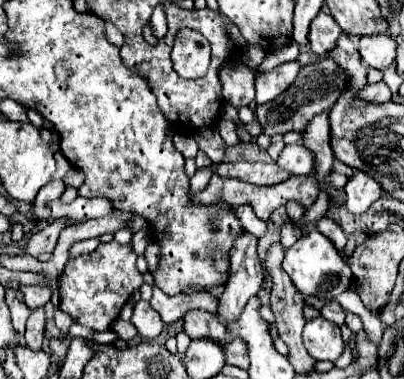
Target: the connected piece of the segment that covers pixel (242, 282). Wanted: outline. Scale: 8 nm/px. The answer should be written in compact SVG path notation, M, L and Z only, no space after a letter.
M244 232L230 252L230 278L218 300L216 312L222 324L234 322L236 316L242 314L248 300L256 296L262 286L264 270L256 252L256 244L258 238L250 232Z

